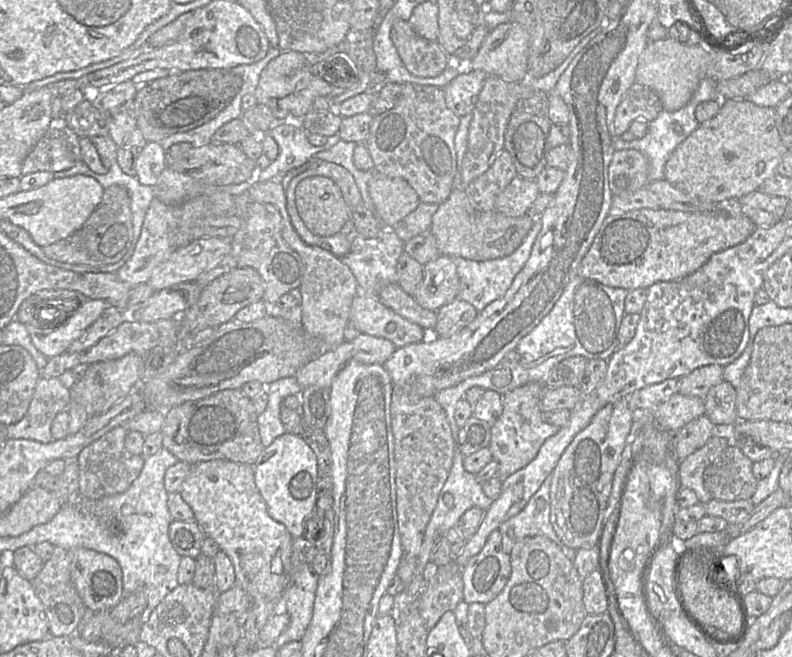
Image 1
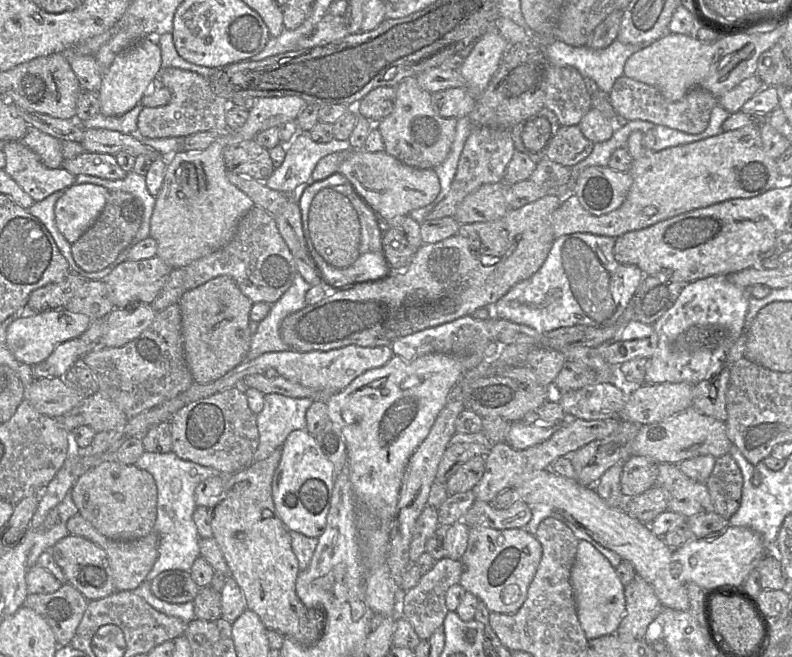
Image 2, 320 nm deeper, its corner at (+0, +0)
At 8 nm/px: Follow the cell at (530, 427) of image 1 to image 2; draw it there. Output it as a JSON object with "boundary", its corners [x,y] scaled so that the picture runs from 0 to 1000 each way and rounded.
{"boundary":[[[769,636],[763,639],[736,639],[736,638],[717,638],[694,667],[670,679],[663,685],[652,685],[639,673],[621,677],[619,688],[612,694],[612,715],[606,732],[595,744],[602,763],[619,764],[633,747],[646,744],[654,735],[654,726],[660,720],[672,718],[676,715],[693,714],[694,706],[708,694],[718,694],[734,680],[753,671],[759,670],[773,661],[783,647],[782,636]]]}

